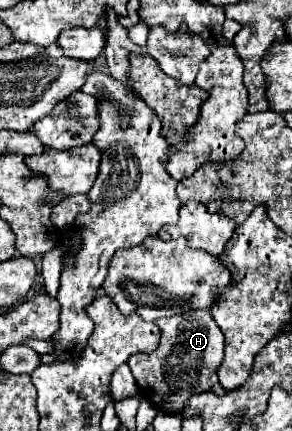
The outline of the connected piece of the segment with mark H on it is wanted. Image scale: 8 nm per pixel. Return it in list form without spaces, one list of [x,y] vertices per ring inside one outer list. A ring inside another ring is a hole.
[[[192,311],[158,319],[162,339],[156,351],[136,353],[128,359],[132,375],[142,395],[164,413],[180,413],[188,397],[210,391],[218,381],[216,371],[224,359],[224,335],[208,311]]]

